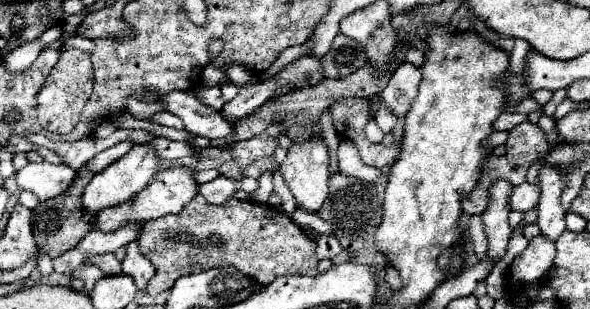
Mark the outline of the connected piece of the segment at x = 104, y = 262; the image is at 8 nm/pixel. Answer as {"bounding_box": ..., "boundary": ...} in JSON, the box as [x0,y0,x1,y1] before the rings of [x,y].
{"bounding_box":[89,254,121,276],"boundary":[[[103,254],[103,256],[95,256],[91,258],[89,264],[95,264],[99,266],[105,276],[115,276],[115,274],[121,274],[121,262],[115,258],[115,254]]]}

